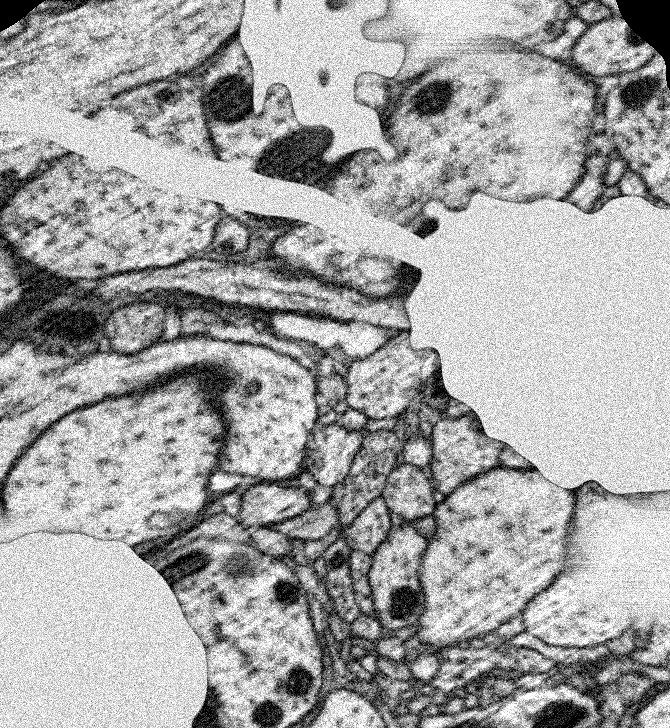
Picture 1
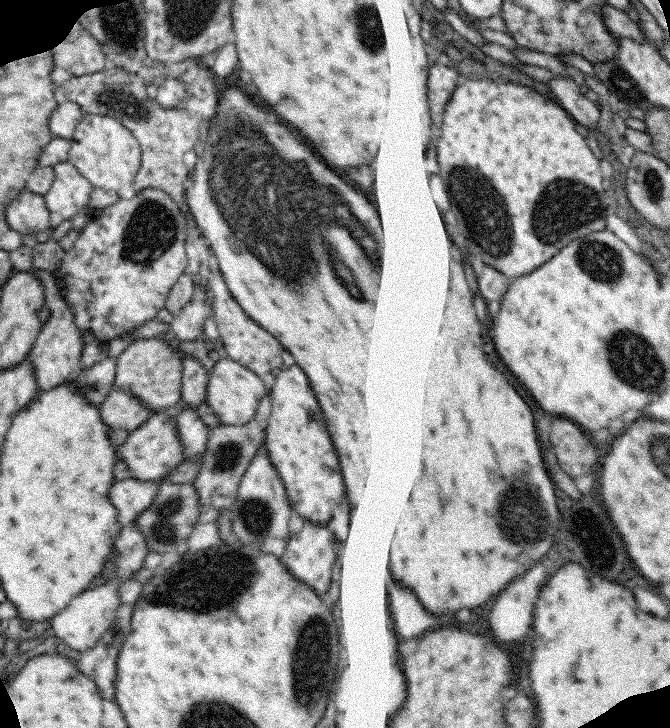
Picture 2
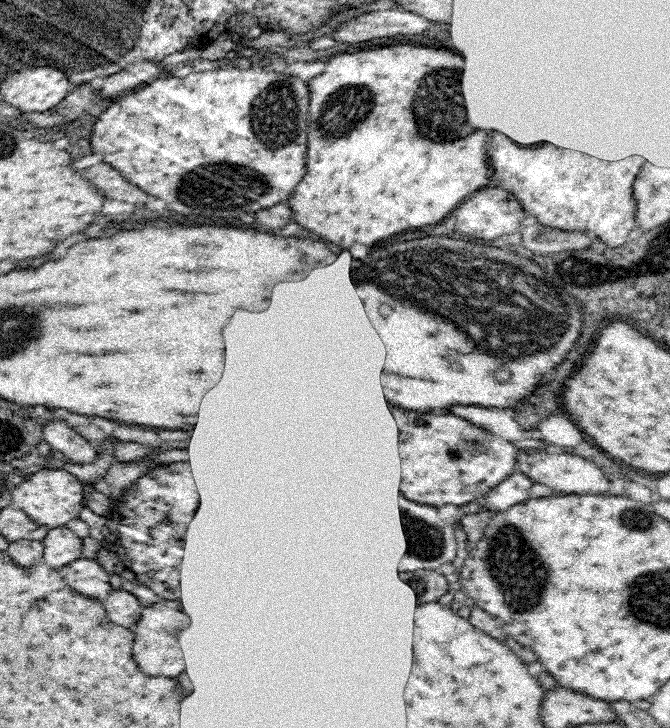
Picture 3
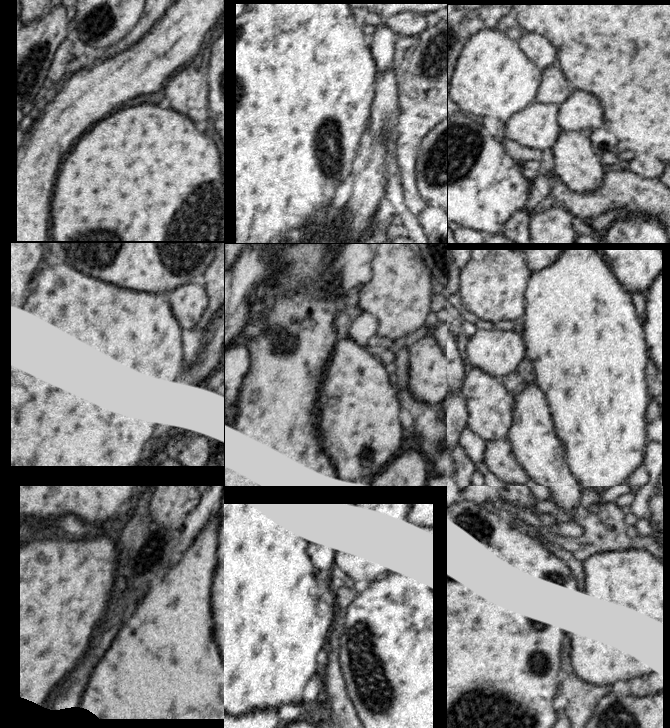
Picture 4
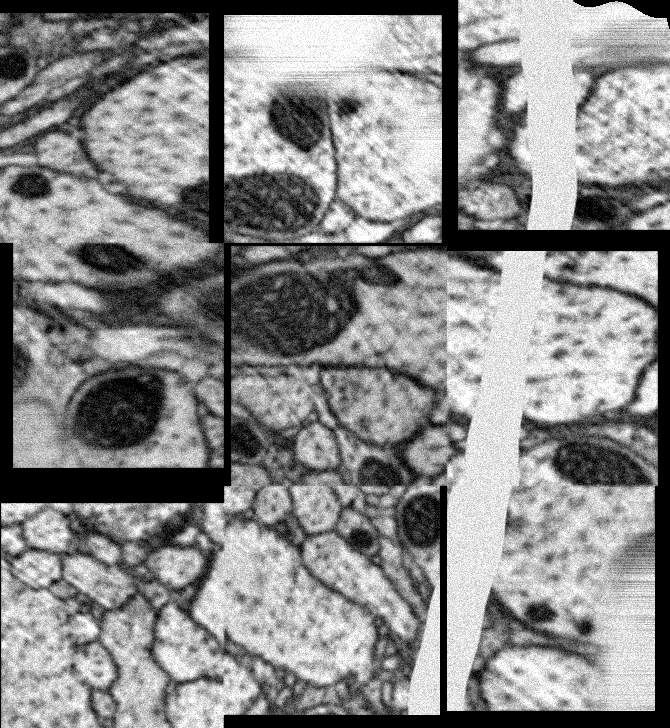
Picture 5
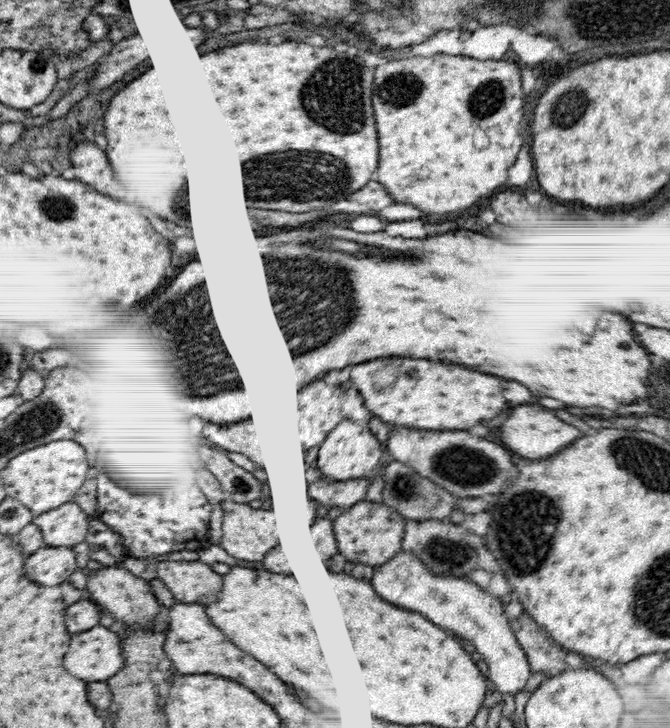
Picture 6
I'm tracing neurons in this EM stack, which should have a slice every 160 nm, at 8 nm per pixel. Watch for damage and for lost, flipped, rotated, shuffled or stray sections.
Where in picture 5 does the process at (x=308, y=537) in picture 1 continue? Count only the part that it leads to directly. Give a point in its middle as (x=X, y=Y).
(x=330, y=483)

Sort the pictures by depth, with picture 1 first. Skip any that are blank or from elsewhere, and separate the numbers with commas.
1, 4, 5, 6, 2, 3

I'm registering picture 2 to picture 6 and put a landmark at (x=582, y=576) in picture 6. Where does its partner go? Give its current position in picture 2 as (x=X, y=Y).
(x=189, y=641)

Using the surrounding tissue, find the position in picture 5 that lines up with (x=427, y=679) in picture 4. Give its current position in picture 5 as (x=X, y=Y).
(x=594, y=507)

